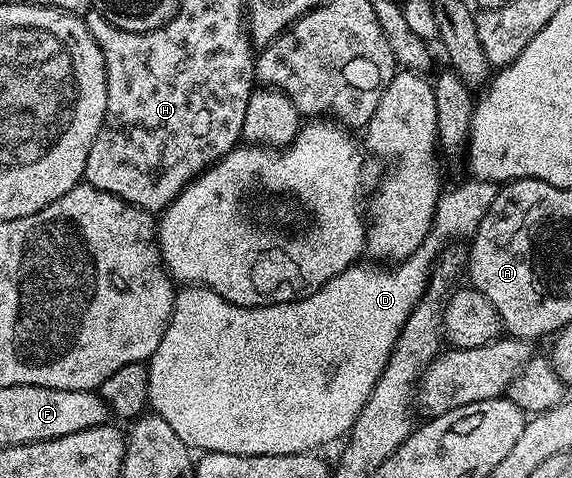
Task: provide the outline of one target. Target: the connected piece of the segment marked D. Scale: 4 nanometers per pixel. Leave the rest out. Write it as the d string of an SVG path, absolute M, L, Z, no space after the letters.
M468 178L468 183L455 187L452 191L444 190L440 194L433 221L429 233L425 233L425 241L417 245L417 249L408 259L396 262L394 265L371 265L375 267L359 267L352 265L335 275L324 287L317 289L304 299L298 299L292 303L278 303L268 307L238 307L225 297L221 297L215 291L202 285L187 285L176 294L173 313L169 325L165 329L165 337L161 337L161 345L151 354L146 364L148 371L148 397L149 407L154 414L159 415L181 437L181 441L192 449L202 449L204 452L216 451L217 453L233 453L234 455L296 455L302 451L311 453L322 443L331 443L334 439L342 440L351 430L351 426L357 421L365 401L373 393L381 377L385 365L389 361L391 351L395 348L399 334L405 321L413 313L413 309L421 302L423 295L427 292L427 285L431 281L433 268L437 260L443 254L450 239L463 239L475 234L477 225L481 225L481 217L489 213L489 205L493 205L493 197L497 197L499 187L490 183L488 179Z

